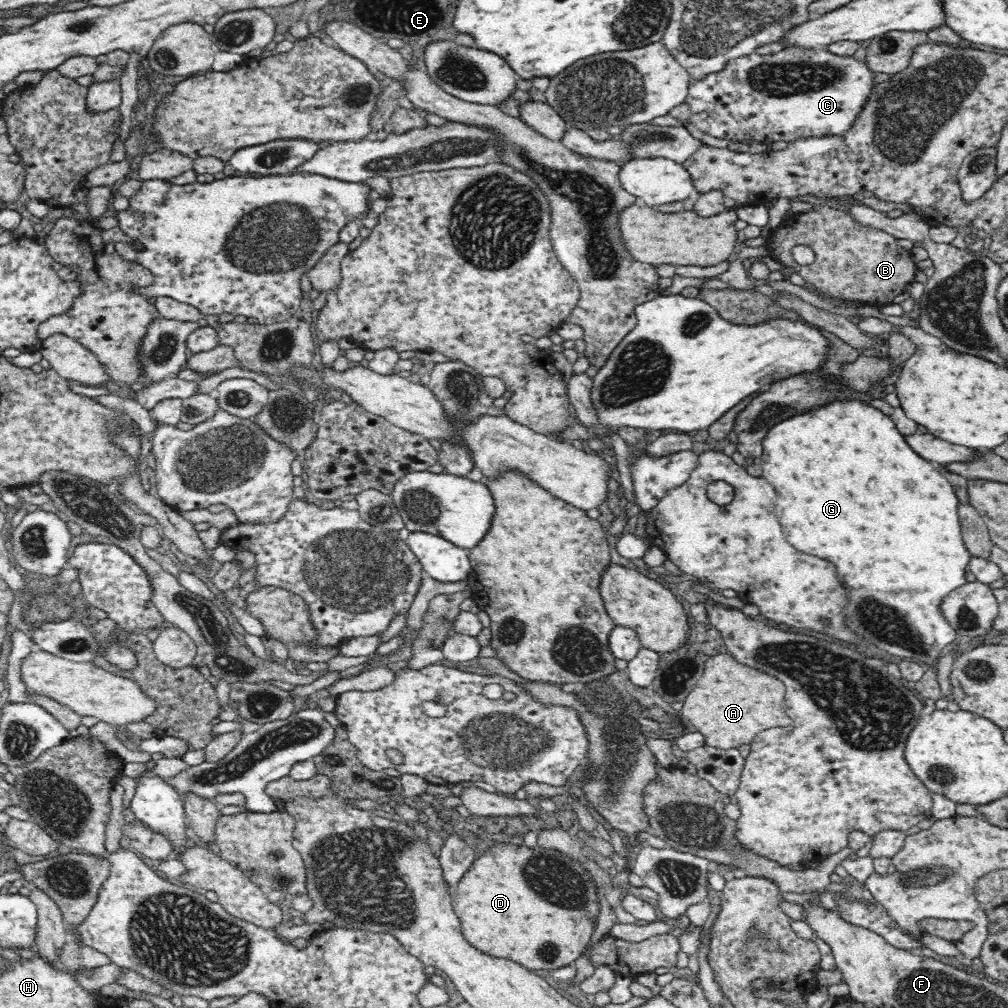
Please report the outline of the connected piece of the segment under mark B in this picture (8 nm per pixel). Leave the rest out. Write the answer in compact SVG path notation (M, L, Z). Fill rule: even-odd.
M814 204L809 212L782 221L767 238L766 244L768 253L774 259L823 293L874 307L877 304L891 304L920 273L920 267L908 260L910 251L898 246L898 241L882 230L860 226L847 212ZM797 245L814 251L812 264L801 266L796 263L790 250Z

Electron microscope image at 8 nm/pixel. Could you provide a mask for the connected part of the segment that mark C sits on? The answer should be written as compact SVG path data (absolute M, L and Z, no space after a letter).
M788 47L782 49L773 54L758 55L757 53L748 54L748 56L742 56L734 58L724 64L722 70L718 72L710 72L706 74L704 78L694 78L690 76L688 80L688 92L685 98L685 102L691 108L691 116L688 122L693 124L698 130L714 136L714 138L729 138L730 140L755 140L755 142L761 142L770 144L772 142L778 142L778 140L784 140L786 142L792 142L798 138L808 136L824 136L824 134L844 134L846 130L852 126L854 118L858 116L858 112L862 110L868 94L872 92L874 88L874 72L868 69L866 61L856 60L852 56L841 57L830 53L827 48L809 48L800 49L798 47Z

